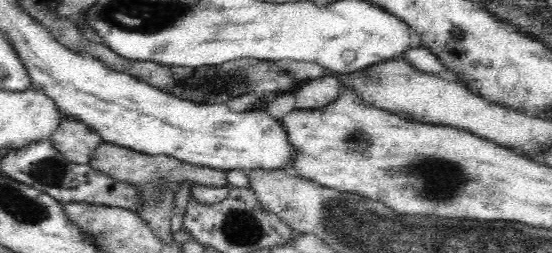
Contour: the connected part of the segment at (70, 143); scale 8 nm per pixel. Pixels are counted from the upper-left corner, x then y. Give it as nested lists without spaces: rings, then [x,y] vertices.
[[[61,118],[57,130],[50,136],[50,143],[53,148],[63,155],[63,158],[71,164],[88,164],[89,155],[102,143],[101,137],[89,130],[84,124],[72,118]]]

